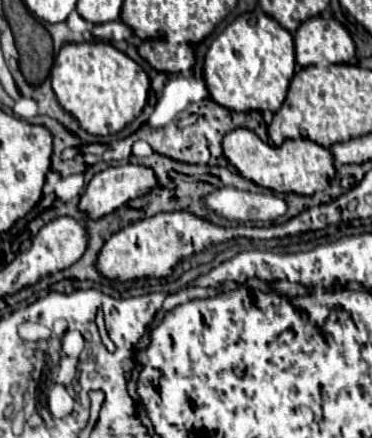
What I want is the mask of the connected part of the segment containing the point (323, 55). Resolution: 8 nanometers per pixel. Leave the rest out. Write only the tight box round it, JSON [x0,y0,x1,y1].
[294,16,354,66]

